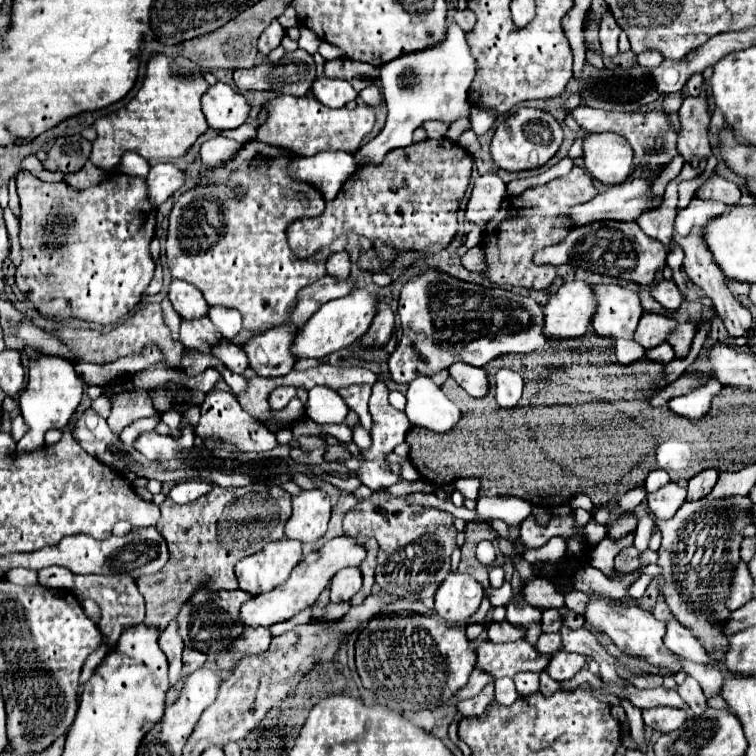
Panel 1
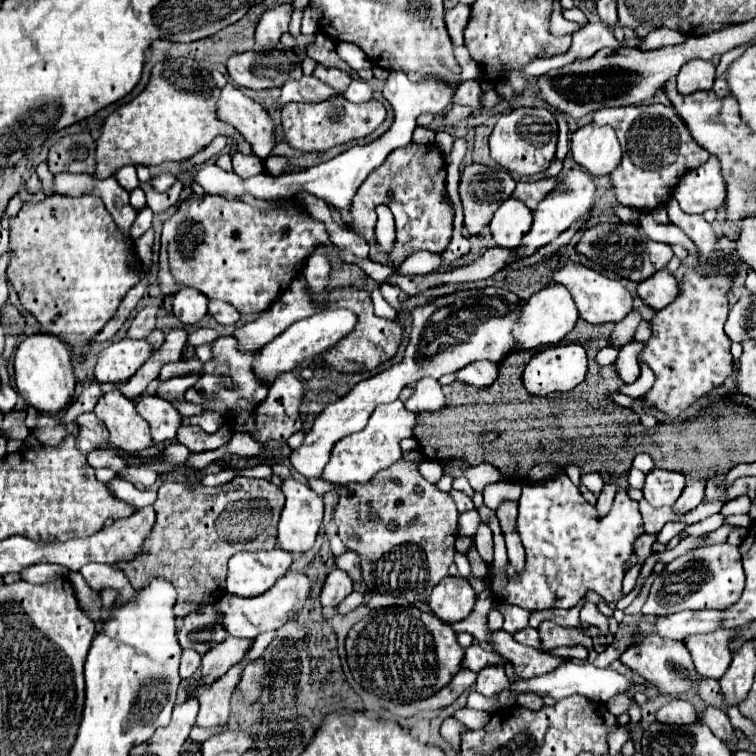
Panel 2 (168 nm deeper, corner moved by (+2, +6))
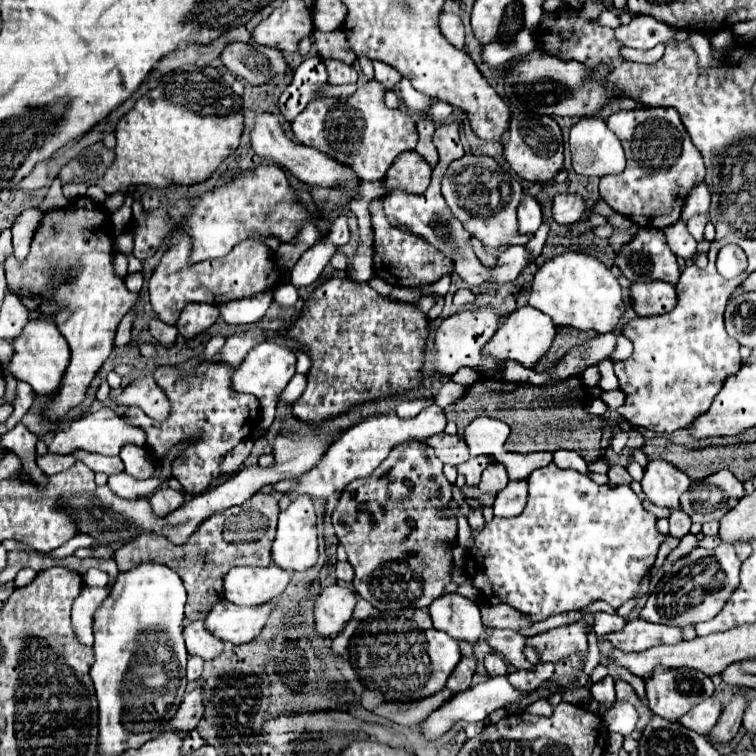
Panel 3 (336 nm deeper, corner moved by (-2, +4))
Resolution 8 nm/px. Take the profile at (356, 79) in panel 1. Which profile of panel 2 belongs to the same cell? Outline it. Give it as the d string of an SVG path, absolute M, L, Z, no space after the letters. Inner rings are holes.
M317 35L315 41L307 45L307 55L313 57L323 67L337 67L337 69L343 69L343 71L347 71L347 73L353 75L353 69L337 57L337 53L335 53L335 41L329 39L329 37L325 37L325 35Z

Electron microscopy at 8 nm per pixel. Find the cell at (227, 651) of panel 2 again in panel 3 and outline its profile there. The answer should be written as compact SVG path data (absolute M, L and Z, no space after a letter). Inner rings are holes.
M193 689L185 701L179 705L175 717L169 721L169 731L179 731L179 733L189 733L197 727L197 723L201 721L203 715L203 691L201 689Z

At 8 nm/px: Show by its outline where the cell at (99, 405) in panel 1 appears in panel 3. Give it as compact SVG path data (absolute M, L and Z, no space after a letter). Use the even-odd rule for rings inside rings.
M103 407L95 413L87 413L81 419L73 421L67 429L61 429L53 435L51 445L49 445L49 453L57 453L57 455L69 455L77 449L89 451L89 453L99 453L99 455L119 455L121 447L127 443L135 443L139 447L145 445L145 433L141 429L129 427L125 423L125 419L121 419L119 415L115 415L113 409Z

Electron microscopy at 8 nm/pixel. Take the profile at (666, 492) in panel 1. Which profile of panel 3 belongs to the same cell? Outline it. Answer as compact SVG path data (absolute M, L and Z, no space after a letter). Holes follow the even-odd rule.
M663 459L649 461L645 467L645 475L641 479L641 487L647 499L667 509L679 507L679 497L689 489L689 485L691 479L675 465Z

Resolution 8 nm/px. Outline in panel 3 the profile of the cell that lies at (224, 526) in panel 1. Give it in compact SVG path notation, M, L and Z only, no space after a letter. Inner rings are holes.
M257 493L253 499L245 501L243 505L231 507L229 511L217 513L209 517L191 537L185 547L173 547L167 539L157 535L141 535L131 543L125 543L115 551L115 561L119 571L127 571L139 563L153 561L171 567L183 581L187 589L187 605L185 605L185 619L199 621L211 611L215 603L223 599L223 577L231 567L251 565L251 567L267 567L271 565L269 547L273 543L273 535L277 529L277 515L279 505L273 495Z

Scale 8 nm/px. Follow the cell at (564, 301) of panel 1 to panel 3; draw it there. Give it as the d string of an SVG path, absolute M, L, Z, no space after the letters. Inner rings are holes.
M521 307L517 311L513 311L511 315L505 317L505 321L501 323L501 327L495 331L493 339L485 345L485 349L481 351L483 357L497 361L499 365L505 365L507 361L517 361L523 367L533 369L537 365L537 361L547 353L547 349L553 343L553 337L557 333L557 327L553 325L553 321L543 315L541 311L537 311L535 307Z

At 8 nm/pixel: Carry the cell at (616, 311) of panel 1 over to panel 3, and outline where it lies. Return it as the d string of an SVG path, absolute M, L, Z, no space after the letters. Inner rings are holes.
M567 251L549 259L533 277L529 305L551 317L557 327L593 329L597 333L611 333L625 311L619 281L593 255Z

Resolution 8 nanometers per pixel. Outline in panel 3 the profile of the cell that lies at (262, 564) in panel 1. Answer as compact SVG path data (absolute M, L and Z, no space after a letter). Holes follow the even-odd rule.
M273 565L259 569L235 567L223 579L223 595L235 605L263 605L277 599L289 581L291 573Z

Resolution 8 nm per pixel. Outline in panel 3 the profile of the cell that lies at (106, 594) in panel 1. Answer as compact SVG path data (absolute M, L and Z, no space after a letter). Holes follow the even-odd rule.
M91 567L91 569L87 569L87 571L85 571L85 575L83 575L83 581L85 581L85 585L107 587L107 583L109 583L109 575L107 575L105 571L97 569L97 567Z

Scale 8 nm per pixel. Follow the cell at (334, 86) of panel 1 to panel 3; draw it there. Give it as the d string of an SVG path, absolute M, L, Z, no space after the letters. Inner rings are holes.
M325 59L325 67L329 71L329 83L331 85L345 85L345 83L357 83L357 71L351 65L345 65L335 59Z

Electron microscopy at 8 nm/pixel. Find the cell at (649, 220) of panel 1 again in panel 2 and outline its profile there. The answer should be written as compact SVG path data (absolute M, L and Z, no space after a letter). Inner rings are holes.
M641 213L639 223L641 223L641 227L645 229L645 233L647 233L651 239L661 241L661 243L667 243L667 245L679 243L679 245L683 245L683 247L688 250L689 254L699 258L697 247L677 225L673 225L673 223L671 223L671 225L661 225L661 223L657 223L657 221L651 217L651 213Z

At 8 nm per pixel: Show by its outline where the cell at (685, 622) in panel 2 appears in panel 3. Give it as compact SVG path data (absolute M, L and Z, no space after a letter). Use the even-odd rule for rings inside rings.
M629 619L621 631L607 633L605 639L609 643L615 643L615 647L625 653L633 653L633 651L639 653L661 643L681 641L681 629L655 625L645 619Z

